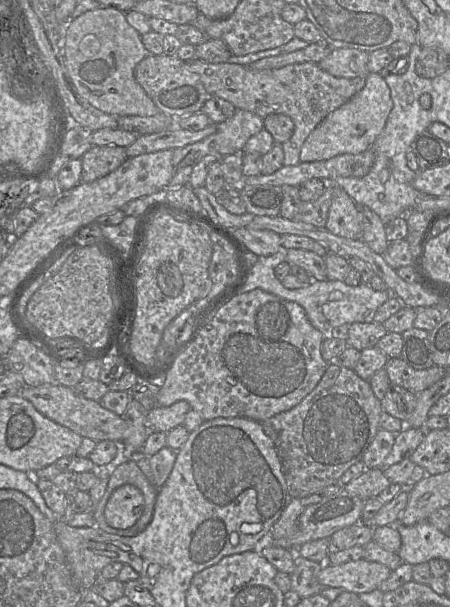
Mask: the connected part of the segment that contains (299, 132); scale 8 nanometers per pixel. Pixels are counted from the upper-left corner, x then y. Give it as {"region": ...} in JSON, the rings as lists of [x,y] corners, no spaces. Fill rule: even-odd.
{"region":[[[200,59],[188,61],[189,69],[200,76],[201,82],[210,96],[229,101],[236,109],[252,112],[262,119],[270,114],[285,114],[294,123],[294,132],[289,140],[282,143],[284,152],[283,166],[295,166],[300,163],[300,151],[309,134],[326,118],[326,116],[350,100],[363,89],[366,77],[335,77],[322,70],[317,63],[304,62],[291,64],[277,69],[252,70],[248,66],[225,63],[208,63]]]}

